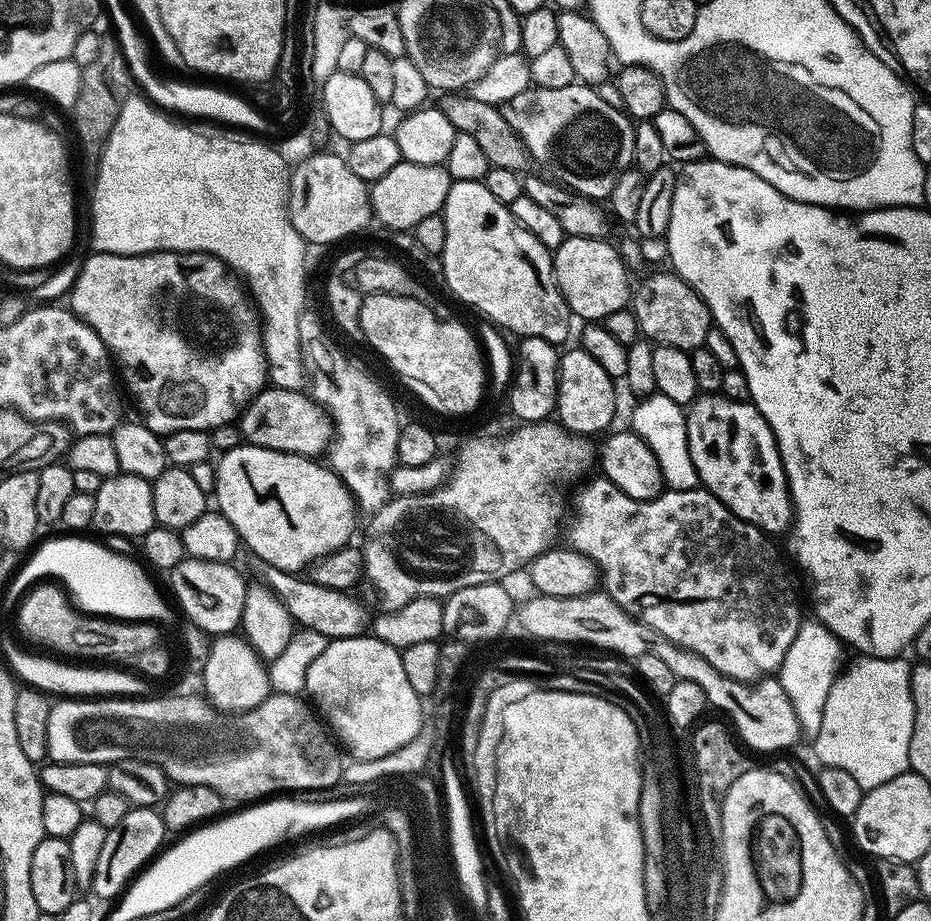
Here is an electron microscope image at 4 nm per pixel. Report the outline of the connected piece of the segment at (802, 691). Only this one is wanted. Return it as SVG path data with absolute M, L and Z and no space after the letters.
M812 618L810 622L801 623L794 642L790 642L790 650L786 650L786 658L780 663L778 679L782 690L786 690L786 698L794 708L798 720L801 737L814 738L818 730L822 730L822 710L826 706L826 698L830 694L830 686L834 686L837 676L842 671L840 659L846 653L845 645L825 624Z

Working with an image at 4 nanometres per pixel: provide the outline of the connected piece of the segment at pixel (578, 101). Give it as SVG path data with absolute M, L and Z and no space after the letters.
M583 82L561 86L559 90L527 88L503 105L506 122L518 134L528 155L545 168L553 181L559 182L581 196L600 202L611 197L616 176L604 176L612 168L620 152L621 165L632 164L634 124L623 111L602 102L599 91Z

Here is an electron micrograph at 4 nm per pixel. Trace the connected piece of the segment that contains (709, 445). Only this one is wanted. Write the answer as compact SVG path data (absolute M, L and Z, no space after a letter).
M700 394L692 401L687 409L688 417L688 445L690 446L690 458L694 462L694 470L698 474L700 484L707 488L708 491L714 493L721 502L730 509L738 518L742 518L746 522L756 525L761 532L772 534L771 532L780 532L789 527L792 523L792 496L788 493L788 479L784 473L784 463L780 461L780 451L776 445L774 434L770 430L770 426L766 422L766 418L762 418L762 414L758 409L746 400L732 400L729 396L723 394Z

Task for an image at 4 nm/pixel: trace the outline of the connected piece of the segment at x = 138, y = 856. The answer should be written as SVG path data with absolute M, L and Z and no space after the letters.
M129 807L126 818L118 822L118 826L108 829L106 842L102 842L102 850L98 854L98 866L94 866L91 895L109 902L115 901L127 889L130 881L165 847L166 829L163 815L156 808Z

